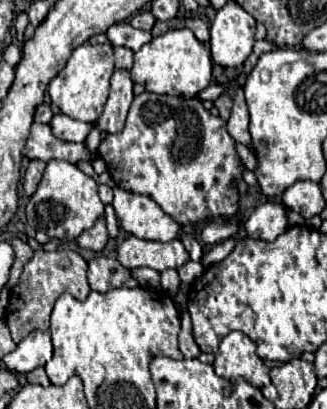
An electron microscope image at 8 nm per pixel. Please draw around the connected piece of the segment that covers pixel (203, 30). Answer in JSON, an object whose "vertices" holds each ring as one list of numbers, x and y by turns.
{"vertices":[[197,17,187,19,187,27,195,33,195,37,197,37,201,43,207,43,207,41,209,41,209,27,207,27,201,19,197,19]]}

